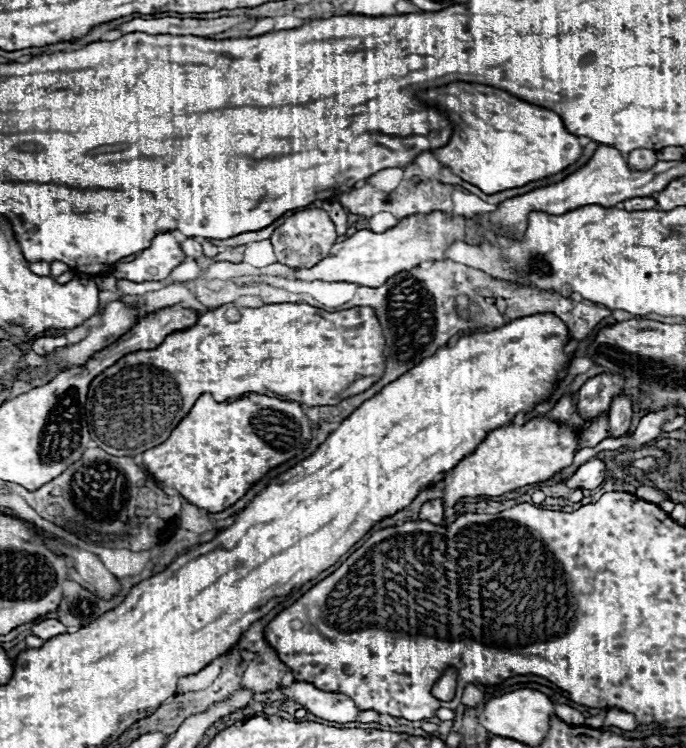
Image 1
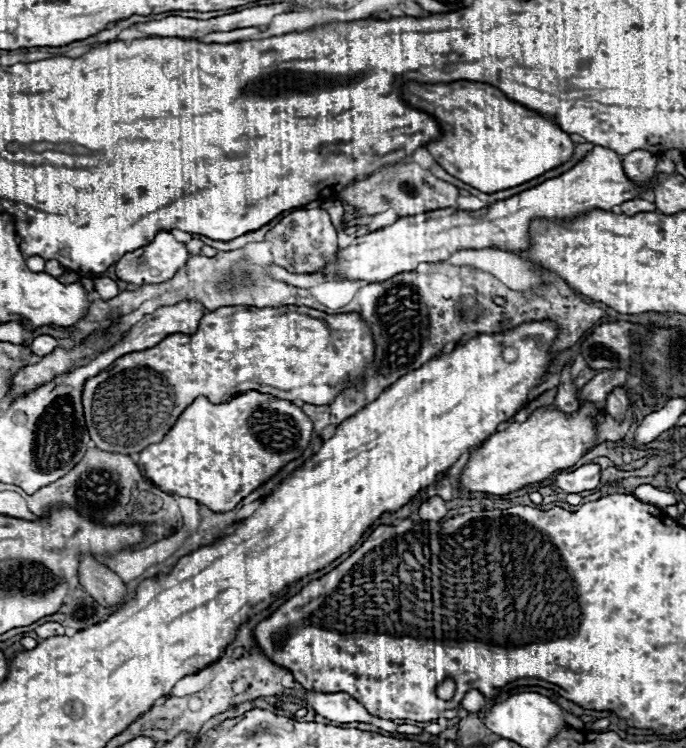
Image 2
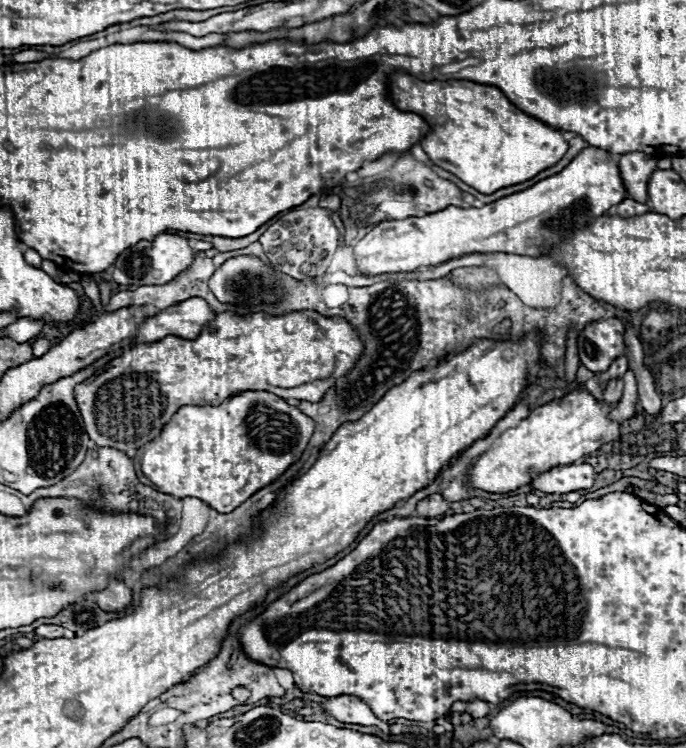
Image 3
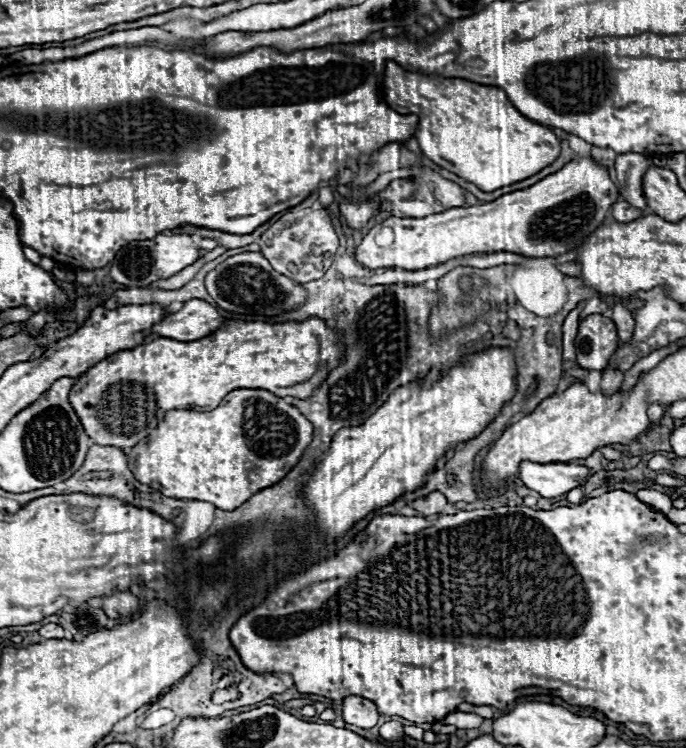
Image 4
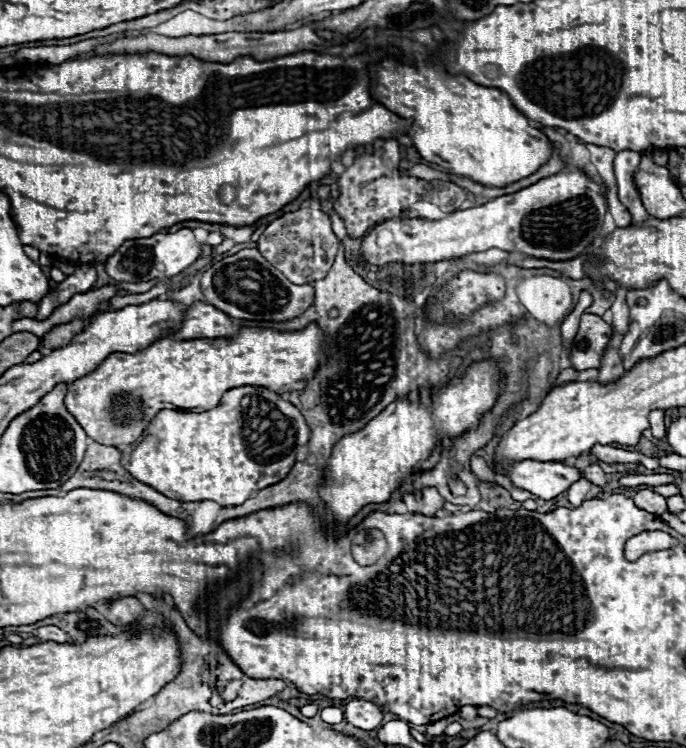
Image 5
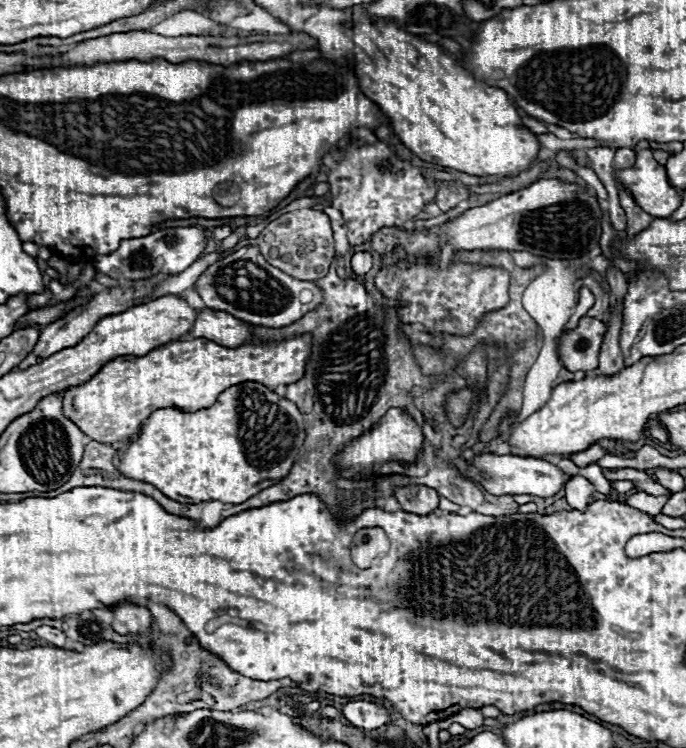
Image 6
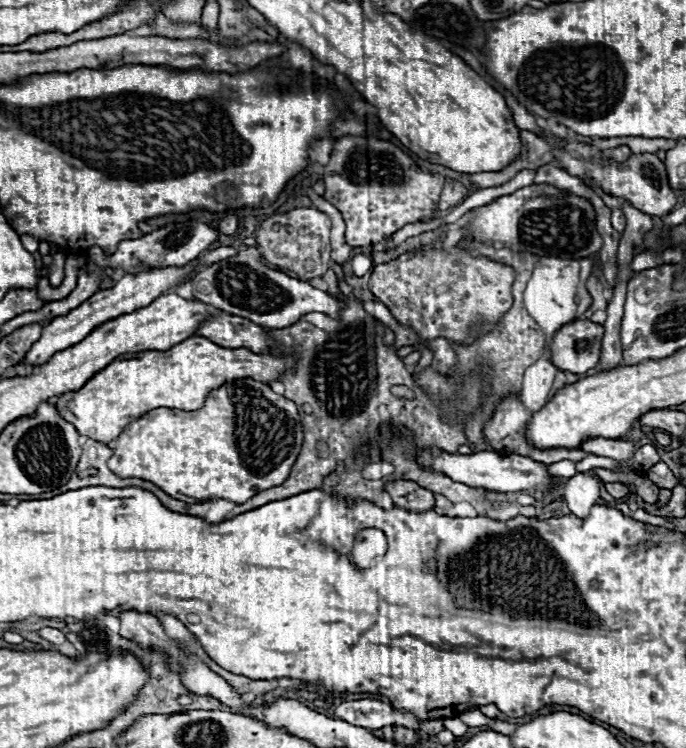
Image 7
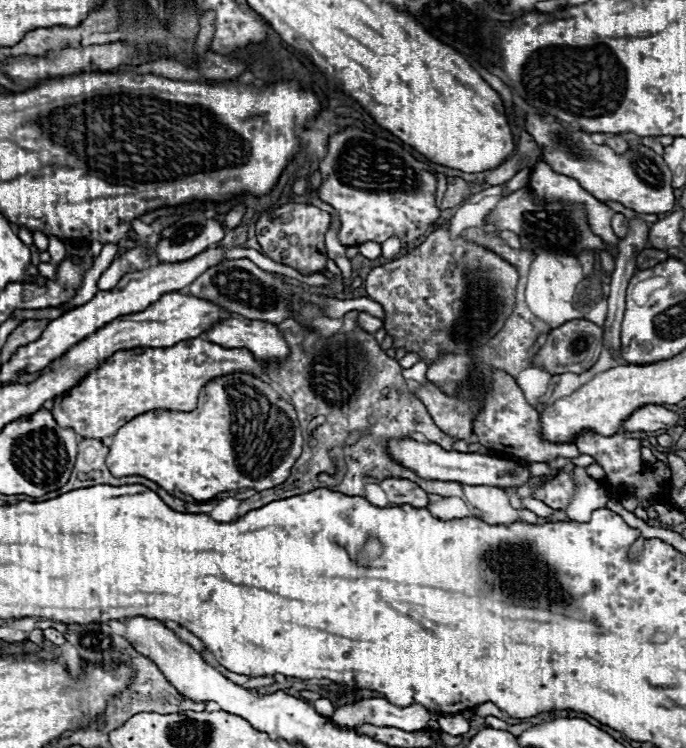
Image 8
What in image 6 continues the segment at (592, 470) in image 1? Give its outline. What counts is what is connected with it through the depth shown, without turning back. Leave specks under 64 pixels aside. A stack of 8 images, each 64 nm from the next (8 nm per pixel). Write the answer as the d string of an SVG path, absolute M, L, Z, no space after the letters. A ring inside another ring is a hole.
M480 454L474 458L474 462L466 466L464 474L474 480L480 482L490 494L502 496L502 494L532 494L532 496L540 496L540 498L550 498L554 494L558 494L566 482L572 478L570 474L562 472L556 464L548 462L548 460L540 460L540 458L522 458L522 456L496 456L496 454ZM480 472L486 472L488 478L480 478Z

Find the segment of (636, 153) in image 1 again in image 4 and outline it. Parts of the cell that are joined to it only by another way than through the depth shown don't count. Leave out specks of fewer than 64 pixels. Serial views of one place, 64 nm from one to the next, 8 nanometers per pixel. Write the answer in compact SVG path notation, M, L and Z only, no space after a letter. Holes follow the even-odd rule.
M620 154L616 158L616 180L622 200L632 206L646 208L642 178L650 166L654 166L654 162L646 154Z

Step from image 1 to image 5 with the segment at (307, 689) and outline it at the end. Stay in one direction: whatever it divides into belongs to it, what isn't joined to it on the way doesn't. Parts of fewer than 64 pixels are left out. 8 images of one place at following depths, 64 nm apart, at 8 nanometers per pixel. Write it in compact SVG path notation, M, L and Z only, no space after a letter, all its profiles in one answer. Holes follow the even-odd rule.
M350 700L344 706L346 720L362 730L376 730L382 724L382 710L368 700Z

